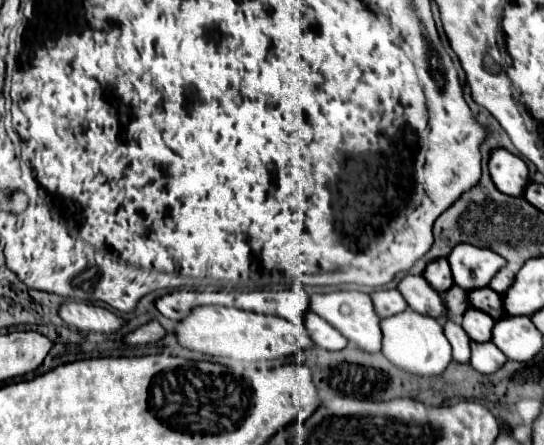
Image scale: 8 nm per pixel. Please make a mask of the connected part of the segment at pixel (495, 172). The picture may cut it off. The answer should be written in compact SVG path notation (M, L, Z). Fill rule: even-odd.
M506 149L490 151L490 175L494 185L506 195L522 195L528 183L528 165Z

